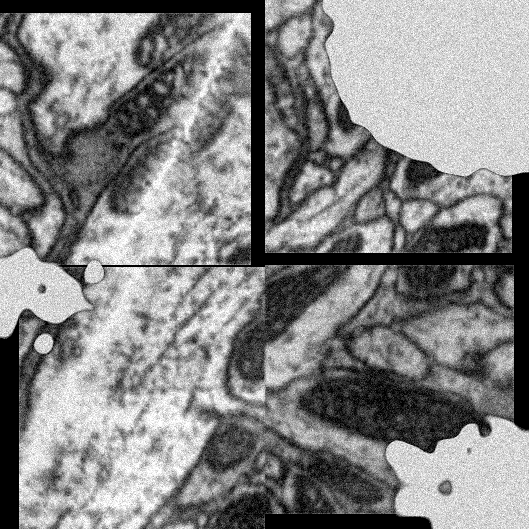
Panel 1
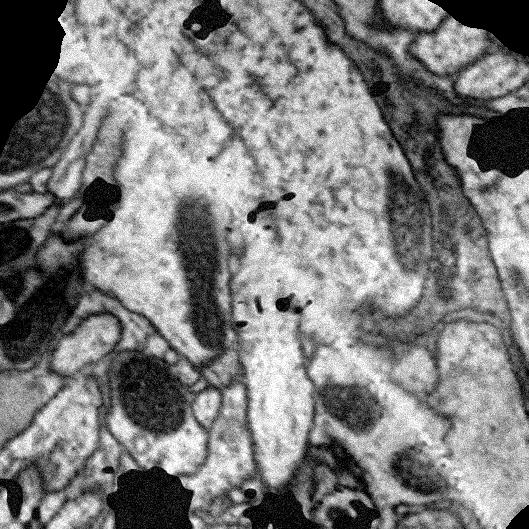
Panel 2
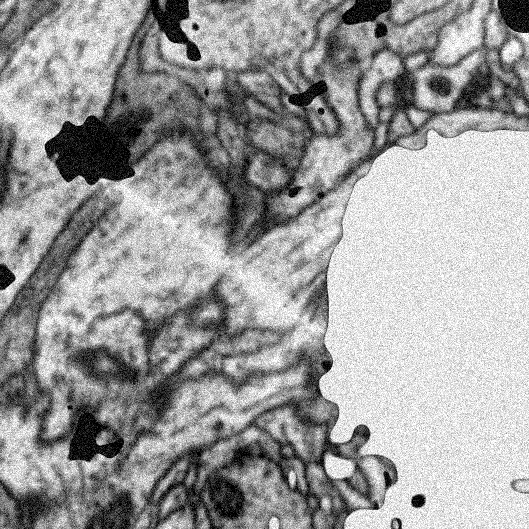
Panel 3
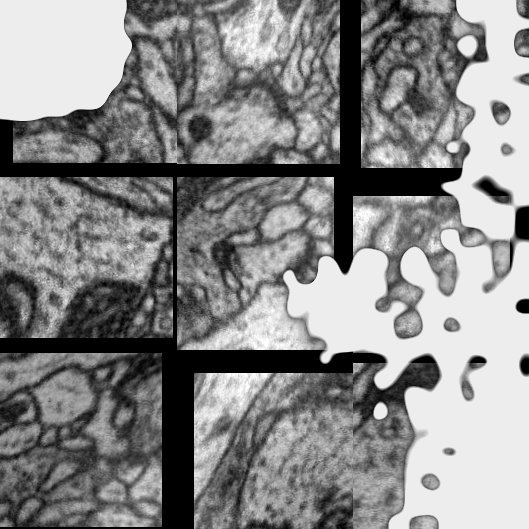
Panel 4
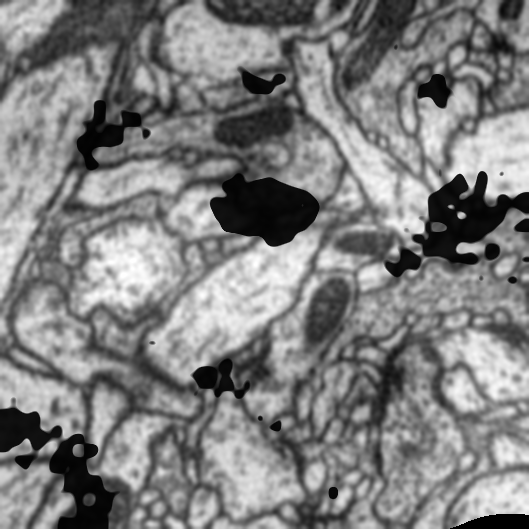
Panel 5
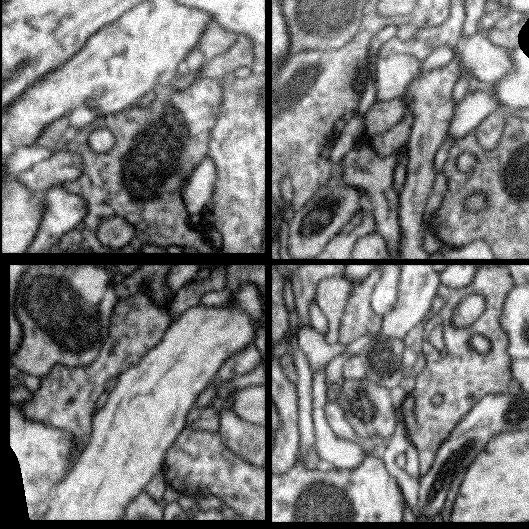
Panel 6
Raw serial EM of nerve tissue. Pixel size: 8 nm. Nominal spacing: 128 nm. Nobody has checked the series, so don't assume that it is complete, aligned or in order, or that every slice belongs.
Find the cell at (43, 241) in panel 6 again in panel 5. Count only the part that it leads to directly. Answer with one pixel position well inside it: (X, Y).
(102, 189)

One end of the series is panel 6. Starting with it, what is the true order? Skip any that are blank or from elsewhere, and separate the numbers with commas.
6, 5, 4, 3, 2, 1

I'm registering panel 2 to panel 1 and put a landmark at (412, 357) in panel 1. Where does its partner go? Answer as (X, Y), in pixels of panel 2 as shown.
(90, 348)

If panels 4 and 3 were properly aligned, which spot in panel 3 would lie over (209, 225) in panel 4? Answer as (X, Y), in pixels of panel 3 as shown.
(398, 47)

